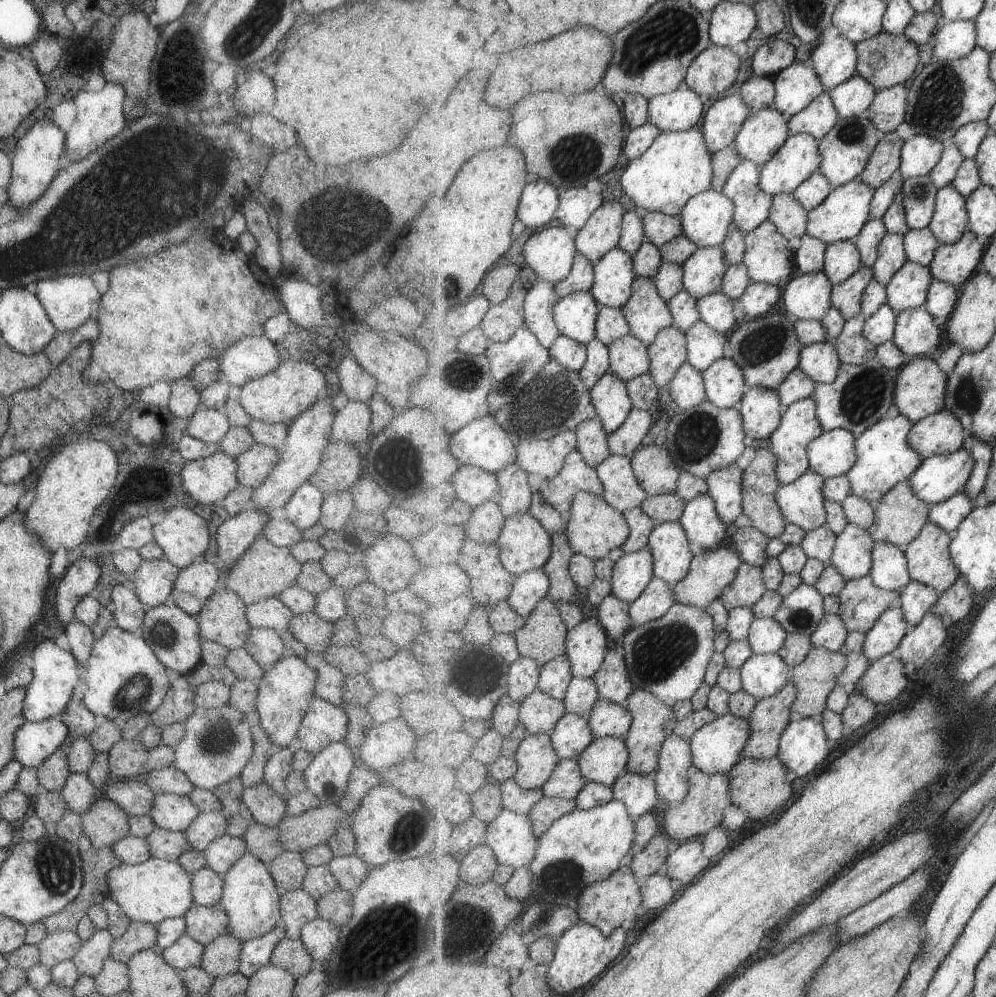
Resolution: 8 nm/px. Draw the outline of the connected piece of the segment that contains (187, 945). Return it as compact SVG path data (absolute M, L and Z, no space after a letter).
M183 934L173 944L162 949L153 948L153 951L159 953L171 968L180 972L189 967L197 967L203 949L204 945Z

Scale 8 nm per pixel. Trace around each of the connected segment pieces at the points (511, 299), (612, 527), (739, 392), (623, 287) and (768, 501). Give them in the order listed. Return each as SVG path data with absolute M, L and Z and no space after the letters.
M520 279L515 281L510 295L502 303L493 304L479 326L492 344L504 343L519 330L526 328L525 301L528 290Z
M583 491L576 495L574 504L569 511L567 538L570 538L571 548L594 560L604 559L622 547L630 537L630 526L622 511L606 501L604 497Z
M733 358L719 359L704 370L708 400L723 409L739 407L749 389L742 366Z
M619 247L611 250L596 265L594 265L595 280L590 290L601 307L623 308L634 293L634 282L638 277L634 271L634 255Z
M760 448L755 452L753 462L745 468L743 485L744 514L752 521L753 526L761 532L769 535L770 538L778 537L785 532L788 522L779 506L778 490L783 485L778 477L778 456L769 448Z

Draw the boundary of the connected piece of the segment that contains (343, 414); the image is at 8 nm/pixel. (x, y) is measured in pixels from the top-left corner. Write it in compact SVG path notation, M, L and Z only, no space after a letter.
M348 400L343 408L334 412L329 438L353 446L369 442L370 416L368 403Z

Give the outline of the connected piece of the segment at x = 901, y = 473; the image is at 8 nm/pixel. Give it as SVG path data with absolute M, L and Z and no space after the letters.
M903 413L893 419L883 419L875 426L857 436L858 461L846 474L852 484L852 492L862 496L878 507L881 499L902 480L910 479L925 460L910 443L910 432L914 428L911 419Z

